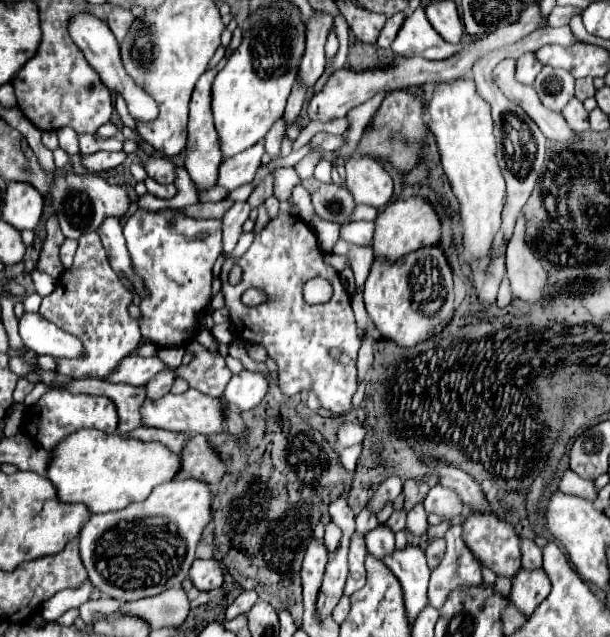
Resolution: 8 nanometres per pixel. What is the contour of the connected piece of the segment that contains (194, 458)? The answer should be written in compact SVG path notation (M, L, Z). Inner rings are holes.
M205 435L189 437L181 451L181 469L173 479L197 479L215 489L221 475L225 475L225 465L209 447L207 437Z

